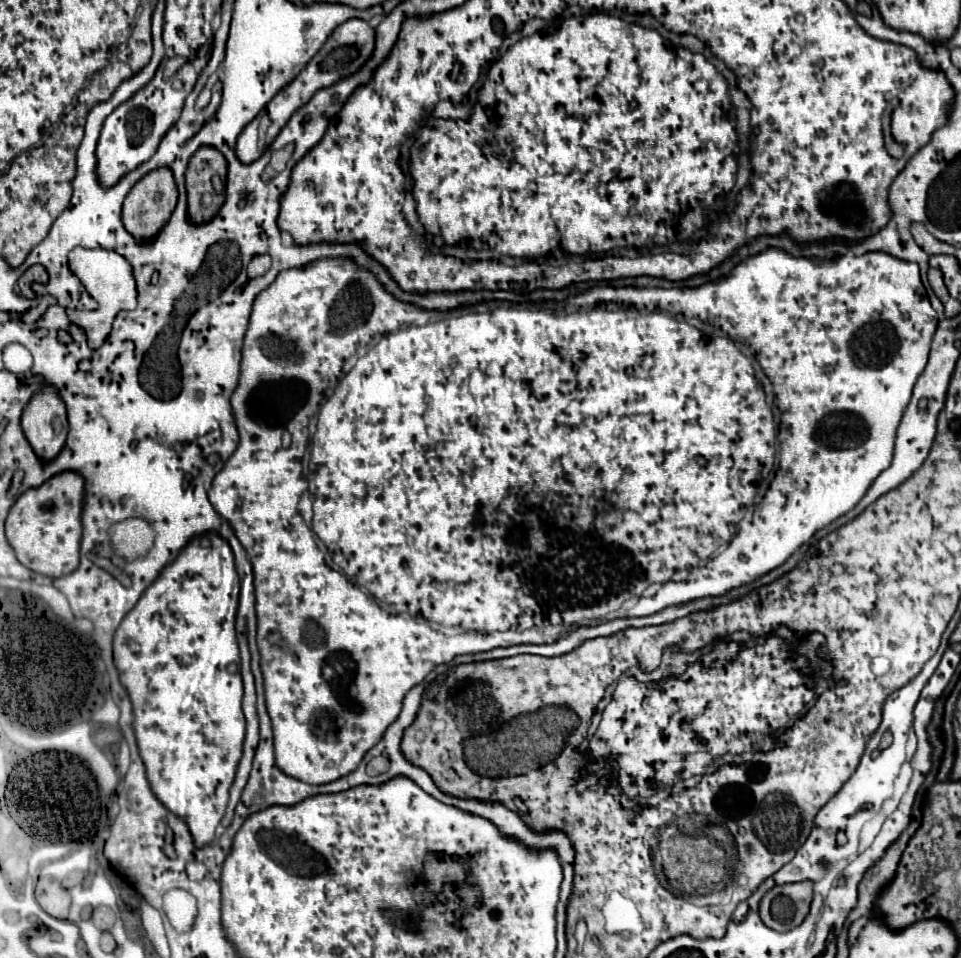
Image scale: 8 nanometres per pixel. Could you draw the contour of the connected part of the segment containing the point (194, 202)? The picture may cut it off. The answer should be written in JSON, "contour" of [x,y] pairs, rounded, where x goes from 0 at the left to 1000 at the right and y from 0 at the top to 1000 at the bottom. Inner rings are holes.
{"contour":[[[210,151],[198,166],[194,178],[196,197],[196,224],[202,233],[219,231],[233,212],[233,201],[221,195],[221,183],[229,183],[235,189],[237,170],[235,164],[225,156]]]}

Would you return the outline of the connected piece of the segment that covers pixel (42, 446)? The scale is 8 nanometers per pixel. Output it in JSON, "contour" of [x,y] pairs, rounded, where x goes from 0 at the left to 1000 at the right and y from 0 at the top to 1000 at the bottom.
{"contour":[[[56,402],[44,404],[23,431],[23,448],[33,469],[46,481],[56,479],[69,462],[69,423]]]}

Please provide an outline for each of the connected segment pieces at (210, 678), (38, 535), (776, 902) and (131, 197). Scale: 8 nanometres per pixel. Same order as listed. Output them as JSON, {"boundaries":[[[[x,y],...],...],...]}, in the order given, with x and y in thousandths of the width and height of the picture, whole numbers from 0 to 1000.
{"boundaries":[[[[223,556],[208,558],[202,565],[198,565],[196,571],[191,571],[187,575],[183,586],[179,586],[175,592],[169,594],[166,602],[150,617],[150,621],[146,623],[142,634],[129,644],[129,648],[125,650],[125,654],[121,657],[121,663],[119,663],[119,694],[125,703],[125,713],[131,717],[137,738],[139,738],[139,765],[142,765],[146,790],[152,799],[154,815],[158,819],[160,830],[166,832],[166,838],[173,840],[179,849],[194,855],[196,865],[198,865],[206,884],[221,880],[221,876],[225,872],[225,863],[229,861],[229,855],[233,853],[233,844],[237,840],[237,824],[243,815],[246,801],[252,790],[252,778],[254,778],[254,763],[256,763],[256,751],[252,744],[254,719],[252,719],[252,707],[250,707],[250,680],[248,680],[246,657],[243,657],[243,646],[246,646],[246,636],[248,636],[248,615],[250,615],[248,613],[248,598],[243,592],[243,579],[241,579],[239,569]]],[[[65,492],[52,498],[42,508],[25,513],[17,525],[10,529],[6,542],[6,563],[17,575],[17,581],[29,594],[48,602],[67,602],[81,592],[81,575],[85,561],[85,529],[87,529],[87,498],[79,492]]],[[[845,920],[820,922],[801,928],[791,941],[791,959],[805,972],[830,968],[843,951]]],[[[164,174],[164,176],[156,178],[156,181],[152,181],[135,197],[135,201],[129,208],[129,216],[127,216],[129,237],[142,249],[158,249],[169,239],[169,235],[175,231],[175,227],[179,224],[179,220],[183,216],[183,208],[185,208],[185,197],[183,197],[181,183],[179,183],[179,178],[175,174]]]]}

